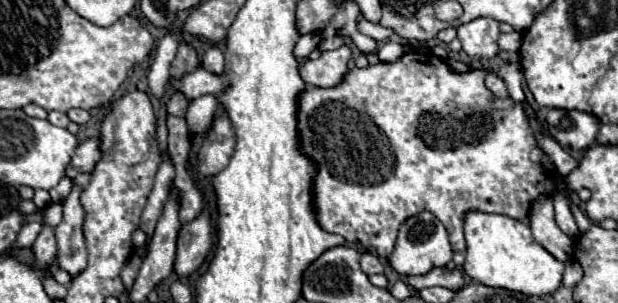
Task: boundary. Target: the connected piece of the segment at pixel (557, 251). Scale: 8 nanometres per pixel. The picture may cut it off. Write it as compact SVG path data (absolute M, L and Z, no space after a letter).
M538 200L530 212L530 228L534 240L544 246L556 260L566 262L574 254L574 242L554 222L552 200Z

